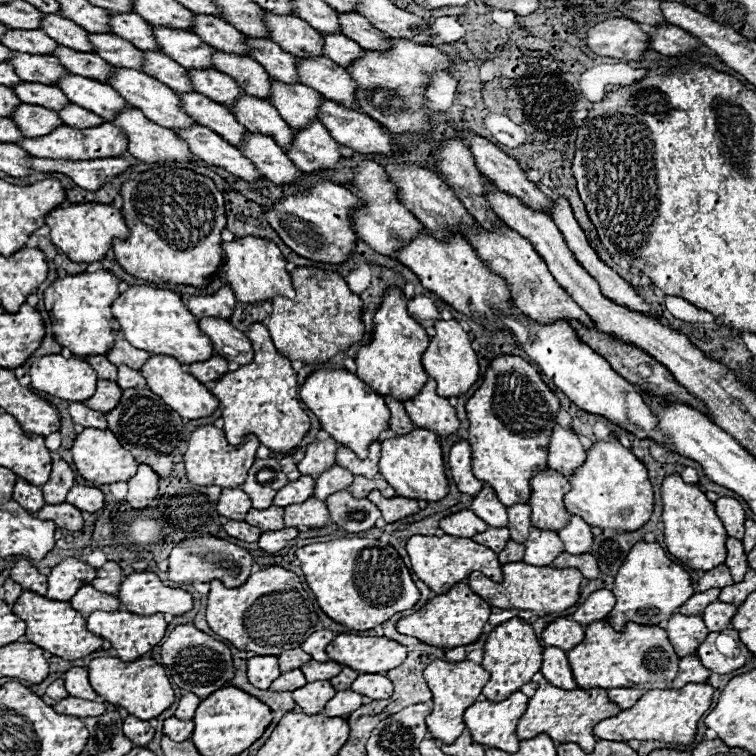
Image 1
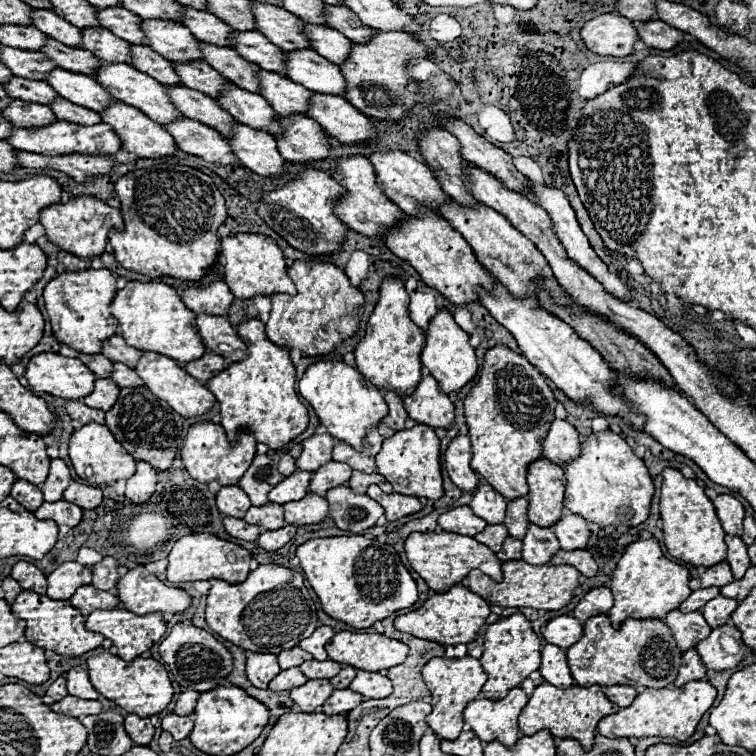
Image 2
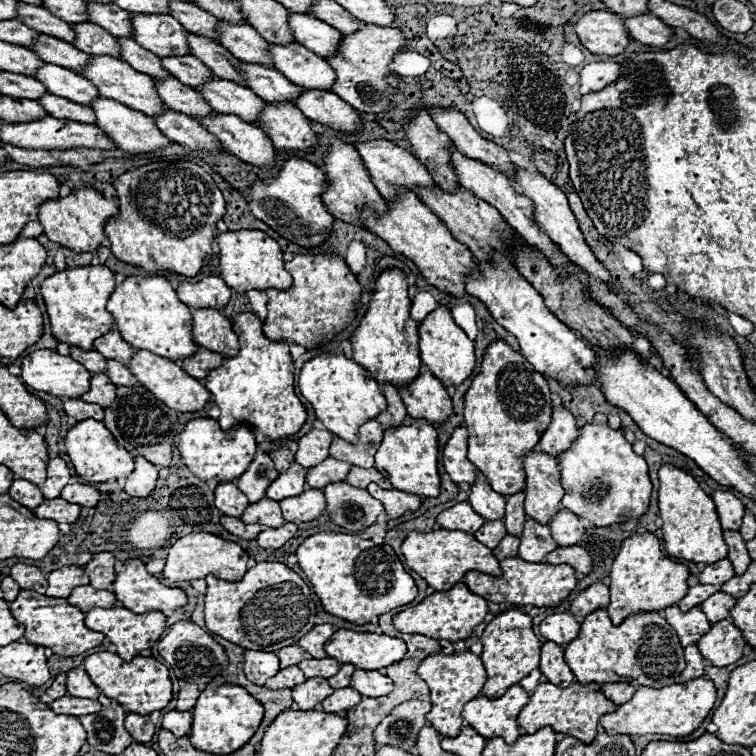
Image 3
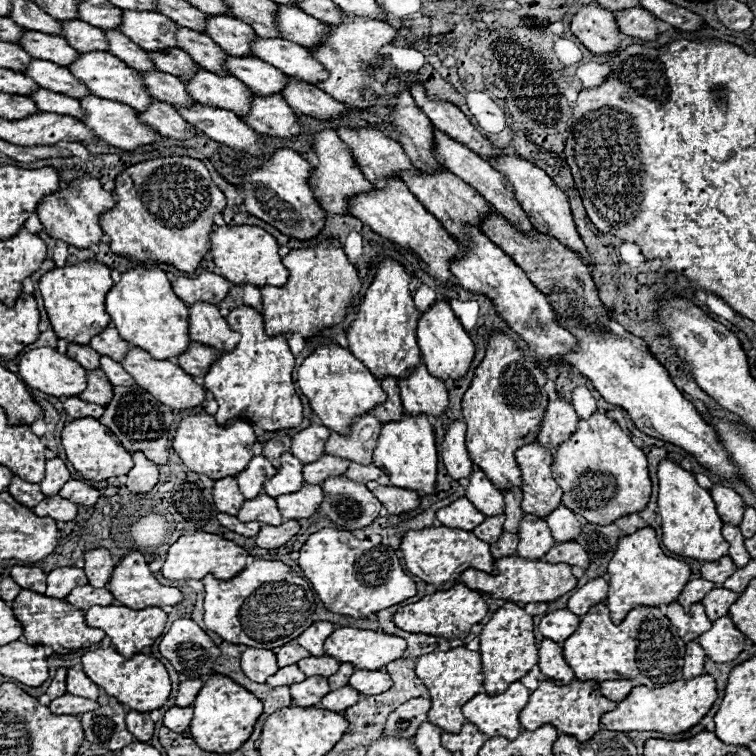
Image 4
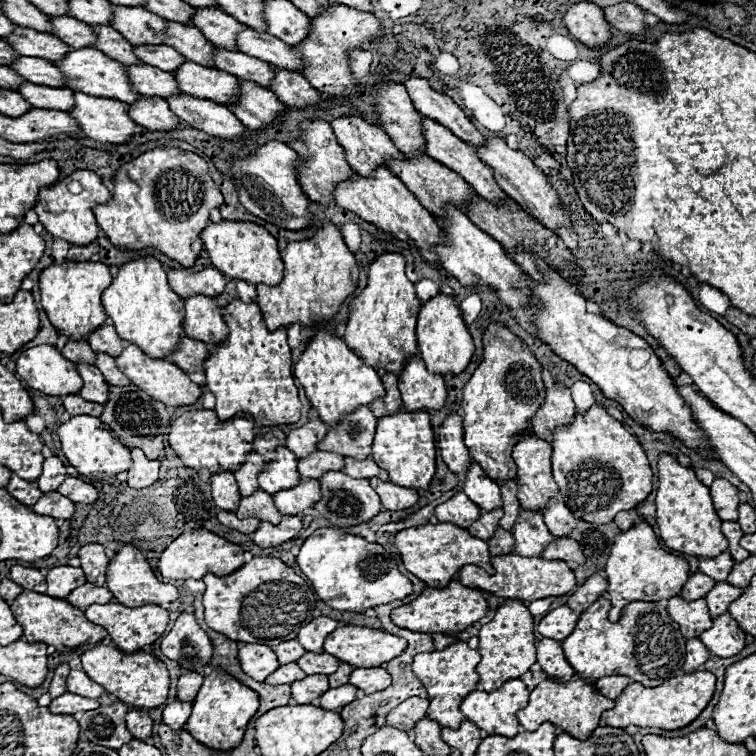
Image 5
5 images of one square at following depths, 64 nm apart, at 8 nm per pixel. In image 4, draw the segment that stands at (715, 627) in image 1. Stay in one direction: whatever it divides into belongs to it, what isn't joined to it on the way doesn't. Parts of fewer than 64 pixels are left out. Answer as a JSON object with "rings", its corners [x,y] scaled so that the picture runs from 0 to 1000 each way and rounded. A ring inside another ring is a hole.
{"rings":[[[944,778],[931,794],[931,804],[934,804],[934,812],[939,820],[950,820],[955,815],[963,815],[963,804],[966,799],[971,799],[971,794],[976,791],[974,783],[968,780],[960,780],[960,778]]]}

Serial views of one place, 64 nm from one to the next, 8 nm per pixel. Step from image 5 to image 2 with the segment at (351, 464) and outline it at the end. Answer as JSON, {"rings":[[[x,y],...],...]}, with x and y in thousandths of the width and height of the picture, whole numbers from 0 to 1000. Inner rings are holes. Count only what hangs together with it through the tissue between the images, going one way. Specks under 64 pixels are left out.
{"rings":[[[468,622],[468,624],[466,624],[466,632],[463,632],[463,638],[460,638],[460,643],[468,646],[468,651],[484,651],[484,646],[487,646],[489,640],[500,640],[508,651],[519,651],[519,643],[516,643],[516,640],[508,635],[508,630],[503,630],[503,627],[481,627],[481,624]]]}

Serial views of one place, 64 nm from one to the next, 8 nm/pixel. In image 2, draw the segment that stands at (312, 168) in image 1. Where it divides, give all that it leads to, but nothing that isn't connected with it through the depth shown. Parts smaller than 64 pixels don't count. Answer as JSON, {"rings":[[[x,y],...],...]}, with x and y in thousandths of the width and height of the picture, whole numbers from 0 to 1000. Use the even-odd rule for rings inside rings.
{"rings":[[[405,153],[370,156],[376,180],[368,183],[373,206],[394,220],[407,220],[421,212],[439,209],[439,190],[434,188],[426,167]]]}

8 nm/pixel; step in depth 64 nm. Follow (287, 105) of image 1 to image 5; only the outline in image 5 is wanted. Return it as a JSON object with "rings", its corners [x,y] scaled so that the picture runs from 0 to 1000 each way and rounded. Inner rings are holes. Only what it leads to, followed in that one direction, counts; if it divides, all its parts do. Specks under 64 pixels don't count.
{"rings":[[[286,63],[283,82],[288,93],[304,95],[320,106],[339,108],[347,116],[357,116],[362,106],[362,90],[336,74],[325,74],[323,69],[304,69],[296,63]]]}

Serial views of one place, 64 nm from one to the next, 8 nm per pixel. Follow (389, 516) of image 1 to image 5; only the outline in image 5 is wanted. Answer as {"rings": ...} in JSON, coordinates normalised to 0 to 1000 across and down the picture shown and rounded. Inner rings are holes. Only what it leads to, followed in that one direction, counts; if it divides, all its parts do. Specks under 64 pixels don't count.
{"rings":[[[492,632],[489,640],[500,651],[500,656],[505,661],[505,669],[511,675],[519,675],[519,677],[545,672],[556,659],[553,651],[545,648],[545,646],[532,646],[532,643],[524,643],[519,638],[505,638],[500,632]]]}

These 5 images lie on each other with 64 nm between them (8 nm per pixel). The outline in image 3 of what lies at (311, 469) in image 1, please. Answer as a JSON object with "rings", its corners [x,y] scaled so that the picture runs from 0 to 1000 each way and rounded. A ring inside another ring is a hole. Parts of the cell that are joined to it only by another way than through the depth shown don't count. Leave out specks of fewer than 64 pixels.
{"rings":[[[415,566],[413,571],[407,571],[394,582],[392,611],[399,614],[402,619],[413,619],[415,614],[421,614],[421,608],[431,608],[437,582],[439,582],[439,574],[434,569]]]}

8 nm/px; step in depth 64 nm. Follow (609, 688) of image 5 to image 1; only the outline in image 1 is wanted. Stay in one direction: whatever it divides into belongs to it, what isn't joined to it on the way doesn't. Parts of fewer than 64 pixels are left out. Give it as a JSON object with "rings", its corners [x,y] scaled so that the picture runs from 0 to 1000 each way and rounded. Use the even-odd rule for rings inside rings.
{"rings":[[[836,910],[804,913],[804,923],[812,926],[812,931],[817,931],[820,937],[836,937],[849,923],[849,918],[852,918],[852,913],[836,913]]]}

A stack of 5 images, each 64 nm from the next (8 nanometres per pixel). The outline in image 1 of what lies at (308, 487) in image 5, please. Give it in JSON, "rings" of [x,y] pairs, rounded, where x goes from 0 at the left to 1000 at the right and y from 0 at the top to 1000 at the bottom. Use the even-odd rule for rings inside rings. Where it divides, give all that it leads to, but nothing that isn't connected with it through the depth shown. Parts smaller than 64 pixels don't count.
{"rings":[[[410,659],[399,667],[384,667],[378,669],[376,690],[384,698],[429,698],[434,693],[434,672],[431,664],[423,664],[418,659]]]}

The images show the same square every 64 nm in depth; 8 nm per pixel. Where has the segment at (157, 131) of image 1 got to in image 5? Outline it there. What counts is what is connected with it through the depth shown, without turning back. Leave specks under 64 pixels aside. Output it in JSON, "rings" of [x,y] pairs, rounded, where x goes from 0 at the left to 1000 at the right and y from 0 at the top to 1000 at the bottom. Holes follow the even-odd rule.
{"rings":[[[98,124],[101,140],[93,146],[95,156],[106,164],[108,177],[143,190],[167,190],[175,180],[193,177],[193,169],[183,167],[169,153],[169,138],[148,130]]]}

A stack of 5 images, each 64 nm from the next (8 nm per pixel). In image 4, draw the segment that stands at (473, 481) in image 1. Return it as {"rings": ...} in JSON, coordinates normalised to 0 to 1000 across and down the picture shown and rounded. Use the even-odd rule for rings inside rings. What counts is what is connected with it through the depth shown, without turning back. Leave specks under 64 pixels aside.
{"rings":[[[603,556],[595,561],[595,566],[587,577],[587,585],[585,585],[585,608],[587,608],[593,627],[601,635],[622,632],[622,627],[627,622],[627,614],[616,598],[614,577],[616,577],[616,561],[614,561],[614,556]]]}

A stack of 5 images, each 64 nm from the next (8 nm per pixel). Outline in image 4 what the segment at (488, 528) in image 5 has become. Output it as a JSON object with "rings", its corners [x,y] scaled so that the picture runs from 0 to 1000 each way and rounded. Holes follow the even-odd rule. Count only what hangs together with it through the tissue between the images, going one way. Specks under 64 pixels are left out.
{"rings":[[[664,680],[661,683],[648,683],[648,685],[643,685],[635,696],[630,696],[627,701],[624,701],[635,714],[643,714],[646,720],[653,720],[659,712],[661,712],[661,706],[664,706]]]}

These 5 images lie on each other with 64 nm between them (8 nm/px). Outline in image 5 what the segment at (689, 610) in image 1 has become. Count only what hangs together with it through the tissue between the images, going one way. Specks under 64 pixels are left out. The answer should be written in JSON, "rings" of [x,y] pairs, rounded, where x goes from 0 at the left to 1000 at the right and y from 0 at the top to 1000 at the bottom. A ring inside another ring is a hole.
{"rings":[[[926,757],[923,759],[915,759],[910,765],[910,770],[905,772],[899,788],[907,794],[907,796],[915,796],[915,794],[923,794],[923,791],[931,791],[934,783],[939,783],[939,778],[944,778],[944,767],[939,762],[929,762]]]}

